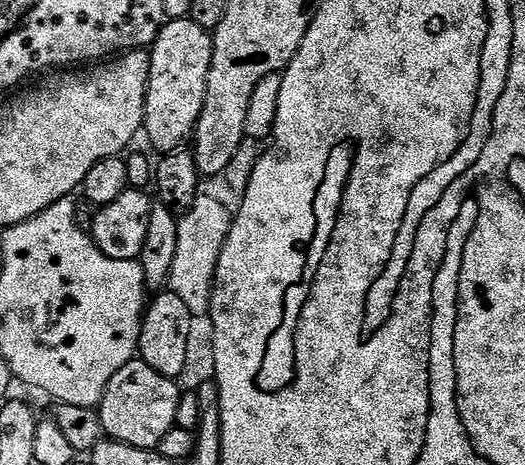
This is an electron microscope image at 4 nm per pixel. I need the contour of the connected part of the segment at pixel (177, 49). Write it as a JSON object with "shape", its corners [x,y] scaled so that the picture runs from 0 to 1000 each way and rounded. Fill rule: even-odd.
{"shape":[[[328,41],[310,58],[301,86],[284,103],[286,112],[286,172],[278,194],[278,260],[274,290],[286,297],[290,314],[301,329],[337,325],[347,308],[364,297],[370,275],[377,269],[377,254],[389,234],[389,209],[396,183],[396,148],[408,112],[408,86],[402,69],[390,67],[360,41]]]}

